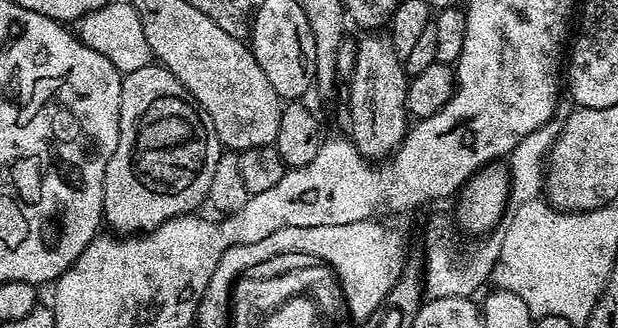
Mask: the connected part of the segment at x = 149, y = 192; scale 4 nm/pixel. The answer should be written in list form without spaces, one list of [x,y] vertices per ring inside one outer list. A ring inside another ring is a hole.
[[[154,62],[143,66],[134,72],[124,73],[122,79],[122,98],[119,106],[119,146],[115,146],[115,154],[107,162],[107,174],[103,182],[103,220],[106,225],[110,224],[112,231],[117,234],[144,234],[158,228],[163,222],[167,222],[176,216],[193,214],[198,211],[200,204],[206,203],[211,186],[211,178],[215,174],[215,166],[219,162],[223,151],[222,144],[216,136],[215,127],[212,126],[211,118],[205,109],[197,104],[194,98],[175,76],[161,64]]]

